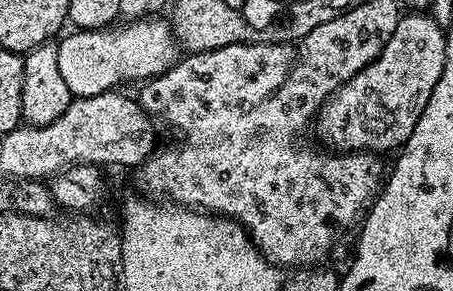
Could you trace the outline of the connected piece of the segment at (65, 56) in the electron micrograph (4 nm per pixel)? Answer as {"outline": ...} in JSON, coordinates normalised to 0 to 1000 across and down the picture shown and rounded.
{"outline":[[[320,62],[267,79],[263,89],[214,96],[210,103],[159,103],[159,113],[124,151],[128,172],[128,244],[146,296],[159,313],[161,333],[214,330],[227,316],[243,316],[263,306],[265,289],[280,275],[316,282],[333,275],[340,261],[355,261],[364,241],[380,230],[393,203],[393,148],[382,113],[380,86],[369,65]]]}

